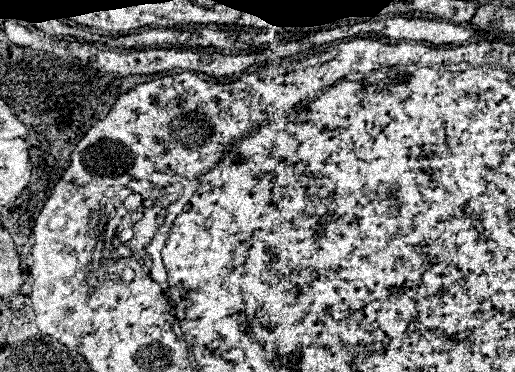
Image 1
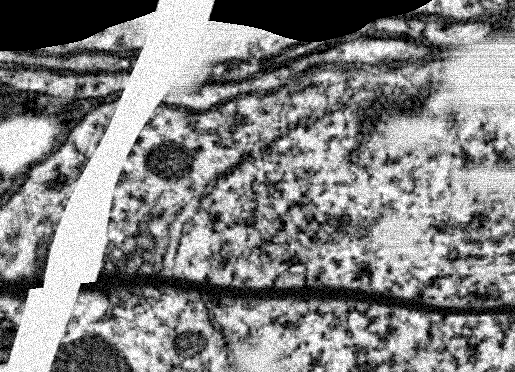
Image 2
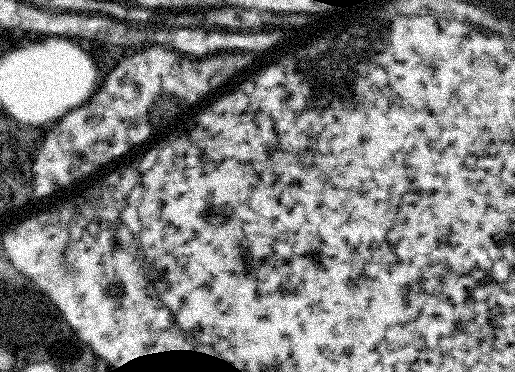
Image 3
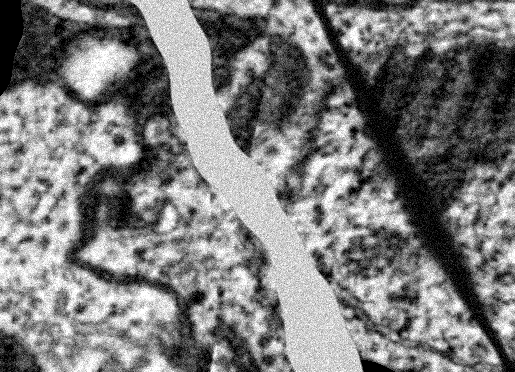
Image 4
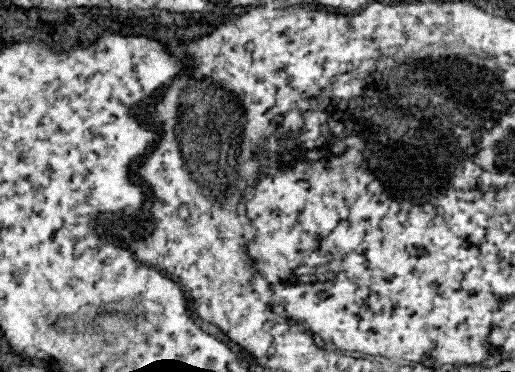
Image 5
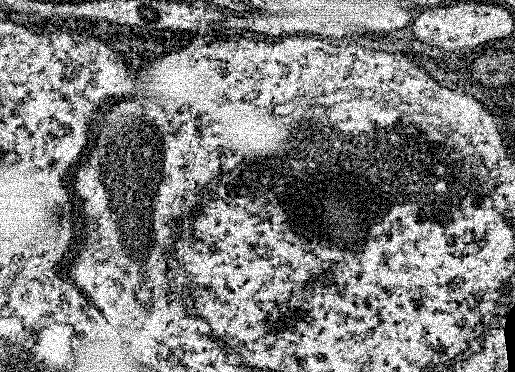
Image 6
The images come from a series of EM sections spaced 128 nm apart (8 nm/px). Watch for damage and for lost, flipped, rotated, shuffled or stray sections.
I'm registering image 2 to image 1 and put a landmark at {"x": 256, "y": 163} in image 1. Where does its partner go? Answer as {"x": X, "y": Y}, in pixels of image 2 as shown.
{"x": 237, "y": 191}

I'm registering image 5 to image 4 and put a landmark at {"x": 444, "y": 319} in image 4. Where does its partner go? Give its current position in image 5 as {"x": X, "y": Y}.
{"x": 392, "y": 338}

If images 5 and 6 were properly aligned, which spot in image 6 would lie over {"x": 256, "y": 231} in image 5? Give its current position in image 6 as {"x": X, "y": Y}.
{"x": 164, "y": 250}

